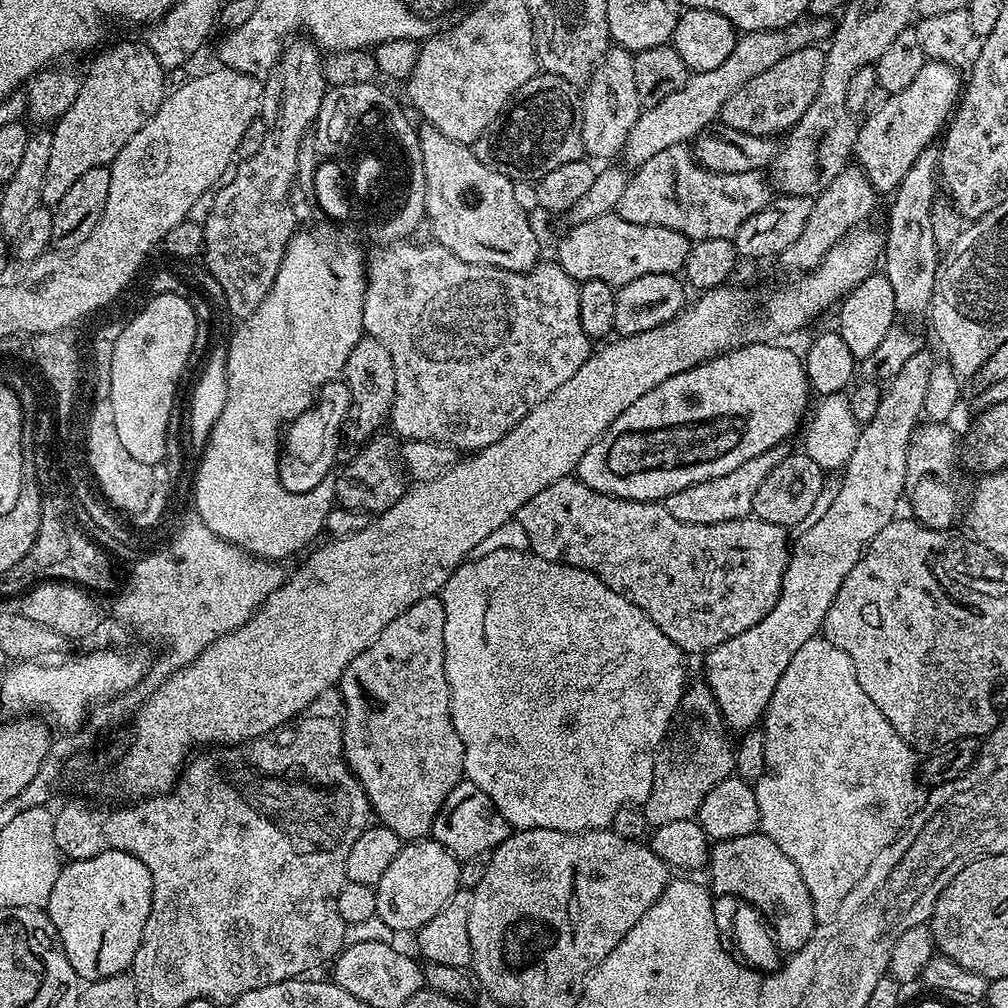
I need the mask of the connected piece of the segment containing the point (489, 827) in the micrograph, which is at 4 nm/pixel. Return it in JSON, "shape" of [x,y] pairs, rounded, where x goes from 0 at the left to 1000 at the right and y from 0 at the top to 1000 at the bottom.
{"shape":[[[462,772],[457,774],[454,780],[450,780],[442,796],[438,796],[427,826],[428,832],[446,843],[446,847],[450,847],[457,855],[475,854],[483,850],[488,842],[495,839],[505,828],[506,819],[502,812],[498,812],[498,808],[492,805],[486,792],[478,788],[478,784],[474,784],[474,780],[470,780],[470,776]]]}

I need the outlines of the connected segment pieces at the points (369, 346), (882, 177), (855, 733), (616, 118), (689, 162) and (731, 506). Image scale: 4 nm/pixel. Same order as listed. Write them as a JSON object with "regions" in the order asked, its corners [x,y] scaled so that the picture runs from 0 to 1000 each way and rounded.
{"regions":[[[[360,332],[356,339],[347,347],[343,355],[343,363],[339,370],[347,387],[347,407],[341,416],[341,424],[337,426],[338,441],[335,452],[344,458],[369,438],[369,434],[378,428],[377,425],[386,420],[391,399],[391,355],[387,355],[387,347],[379,343],[367,332]]],[[[921,60],[899,89],[884,92],[881,99],[875,101],[875,109],[871,109],[871,113],[860,113],[858,123],[856,120],[852,124],[847,155],[870,191],[888,190],[895,177],[899,177],[899,169],[907,165],[907,157],[922,147],[928,140],[925,138],[932,136],[940,123],[954,94],[954,75],[944,67],[947,66],[943,63]]],[[[816,630],[804,633],[804,637],[796,637],[795,643],[788,648],[788,653],[784,653],[784,661],[776,665],[776,673],[772,673],[772,681],[768,681],[768,688],[762,697],[762,705],[758,708],[756,725],[759,730],[761,765],[748,778],[752,792],[754,824],[765,831],[772,839],[772,843],[776,843],[776,847],[780,847],[780,851],[784,851],[792,859],[792,867],[796,867],[796,875],[800,875],[800,883],[804,883],[811,914],[825,913],[831,899],[835,899],[839,887],[843,887],[843,883],[847,883],[847,879],[855,875],[859,863],[863,863],[863,855],[871,851],[876,841],[884,839],[889,834],[889,830],[896,825],[905,810],[911,808],[911,804],[915,804],[919,782],[915,777],[914,767],[911,765],[910,747],[894,732],[891,724],[887,724],[887,720],[879,716],[875,704],[871,704],[871,700],[863,696],[859,685],[855,685],[855,680],[851,678],[847,657],[843,657],[841,650],[831,645],[831,641],[818,635]]],[[[604,47],[603,53],[595,59],[595,64],[588,69],[587,76],[581,80],[580,87],[583,88],[577,91],[573,110],[577,125],[577,145],[588,160],[603,161],[606,155],[614,156],[629,121],[633,121],[635,116],[637,100],[633,97],[633,85],[629,85],[627,57],[628,53],[619,48]]],[[[682,142],[670,143],[661,149],[656,149],[654,153],[649,153],[645,161],[641,161],[624,174],[621,188],[617,188],[617,196],[613,196],[609,210],[621,220],[661,224],[661,228],[673,228],[684,240],[700,236],[726,238],[732,226],[745,213],[752,213],[757,206],[761,205],[764,199],[762,187],[764,188],[763,180],[753,171],[736,173],[705,171],[693,163],[688,148]]],[[[781,439],[768,442],[752,454],[744,454],[744,458],[736,458],[732,466],[724,466],[724,470],[716,470],[712,474],[704,474],[700,478],[692,478],[688,482],[681,482],[681,486],[673,486],[673,490],[665,490],[657,497],[658,502],[673,518],[688,518],[689,520],[711,520],[735,516],[737,512],[745,512],[748,502],[748,490],[757,476],[784,449]]]]}

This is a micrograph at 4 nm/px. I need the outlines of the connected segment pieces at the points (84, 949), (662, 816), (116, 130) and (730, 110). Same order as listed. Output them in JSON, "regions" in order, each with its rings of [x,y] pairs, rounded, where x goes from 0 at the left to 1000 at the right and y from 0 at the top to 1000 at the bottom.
{"regions":[[[[102,845],[93,851],[84,853],[73,853],[64,856],[58,867],[58,875],[54,875],[54,883],[50,883],[50,895],[47,899],[47,907],[58,931],[63,939],[65,950],[69,950],[69,958],[78,966],[80,973],[90,974],[92,972],[104,972],[110,968],[124,967],[130,961],[133,954],[133,946],[137,946],[137,938],[141,935],[141,923],[145,923],[145,911],[149,911],[149,899],[151,898],[151,868],[137,851],[133,851],[124,845]]],[[[693,678],[680,682],[667,721],[651,745],[645,792],[637,799],[644,818],[688,813],[696,800],[696,792],[700,792],[712,776],[727,769],[730,751],[727,735],[722,735],[723,723],[714,711],[714,701],[701,678]]],[[[123,40],[120,44],[110,44],[94,53],[95,61],[88,65],[87,76],[84,74],[80,78],[73,105],[69,105],[69,109],[65,109],[65,113],[62,113],[62,117],[51,128],[54,146],[50,149],[50,165],[46,169],[46,181],[42,185],[41,203],[59,202],[69,185],[85,169],[110,164],[117,149],[121,149],[121,145],[125,145],[125,141],[129,141],[129,137],[133,137],[133,133],[137,133],[137,129],[141,129],[143,122],[155,112],[157,105],[161,105],[165,94],[165,70],[146,43],[134,44],[131,40]]],[[[813,46],[788,50],[788,54],[780,54],[780,58],[776,58],[776,62],[768,62],[768,65],[764,65],[764,69],[756,69],[756,73],[752,73],[752,77],[744,77],[744,81],[740,81],[740,85],[728,89],[728,93],[724,93],[724,97],[720,97],[713,113],[717,126],[753,135],[770,135],[781,132],[794,120],[796,113],[800,113],[800,109],[808,101],[808,93],[812,93],[812,85],[815,85],[817,53],[818,49]]]]}

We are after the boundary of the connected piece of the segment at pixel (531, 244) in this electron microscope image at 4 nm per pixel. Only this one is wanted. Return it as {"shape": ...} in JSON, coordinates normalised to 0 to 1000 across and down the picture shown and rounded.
{"shape":[[[418,122],[416,126],[415,153],[419,157],[419,173],[422,174],[419,206],[421,202],[420,213],[429,225],[430,239],[446,248],[446,252],[458,260],[490,264],[507,270],[524,270],[531,266],[537,257],[536,242],[524,219],[527,218],[525,211],[520,210],[510,196],[508,178],[502,173],[494,173],[494,169],[486,169],[486,165],[478,165],[465,144],[442,137],[442,133],[438,133],[430,123]]]}

